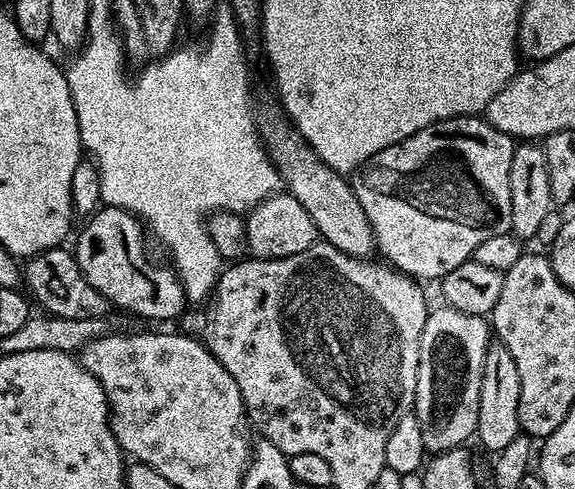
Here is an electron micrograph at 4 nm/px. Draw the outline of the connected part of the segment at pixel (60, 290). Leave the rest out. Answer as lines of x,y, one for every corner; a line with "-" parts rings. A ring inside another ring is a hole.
60,245
43,251
39,255
32,255
26,260
21,271
21,279
29,292
30,298
36,304
39,303
44,312
57,317
69,317
70,319
102,319
109,311
109,304
89,281
85,281
85,273
77,265
74,254
70,250
66,251
66,246

